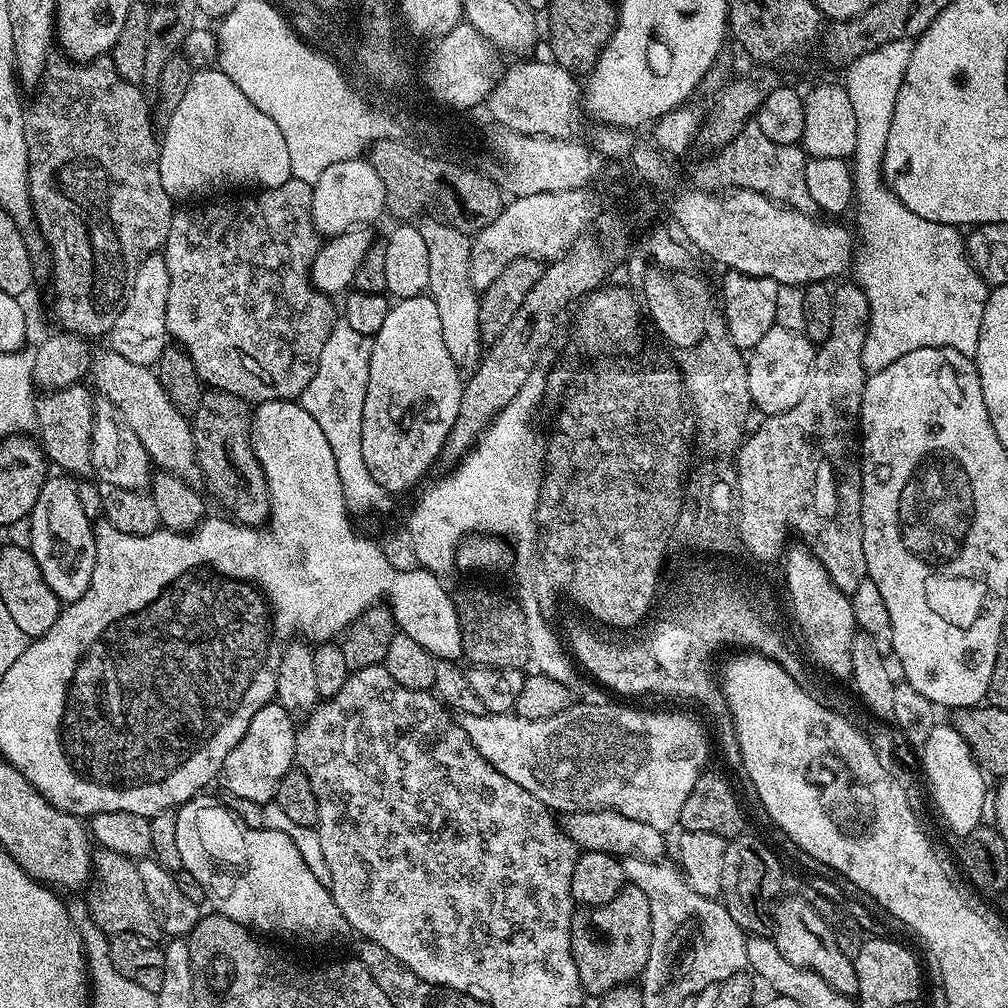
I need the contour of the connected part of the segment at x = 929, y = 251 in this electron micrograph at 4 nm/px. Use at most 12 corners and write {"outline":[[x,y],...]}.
{"outline":[[911,53],[846,68],[854,280],[868,374],[910,350],[975,357],[990,291],[955,224],[882,179]]}

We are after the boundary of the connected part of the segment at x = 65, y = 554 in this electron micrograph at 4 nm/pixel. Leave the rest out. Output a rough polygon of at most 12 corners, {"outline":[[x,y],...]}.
{"outline":[[52,474],[34,502],[30,551],[60,601],[82,598],[96,533],[77,481]]}

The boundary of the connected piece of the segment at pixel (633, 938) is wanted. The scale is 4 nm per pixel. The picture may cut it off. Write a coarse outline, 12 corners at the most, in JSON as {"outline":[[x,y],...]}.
{"outline":[[626,886],[573,911],[574,966],[589,997],[643,976],[650,902]]}

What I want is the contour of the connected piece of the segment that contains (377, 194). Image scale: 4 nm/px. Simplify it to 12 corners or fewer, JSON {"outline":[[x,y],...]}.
{"outline":[[371,159],[326,166],[312,185],[321,237],[371,225],[386,186]]}

